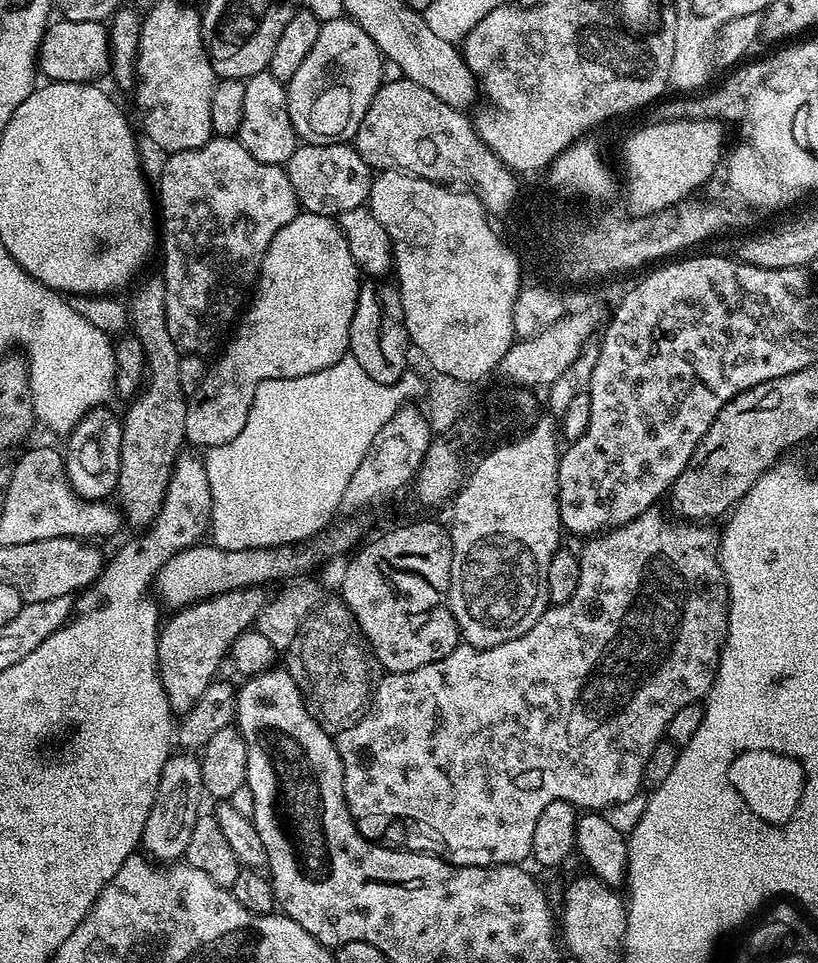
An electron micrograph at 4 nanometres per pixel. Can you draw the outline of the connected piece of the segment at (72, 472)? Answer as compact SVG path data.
M101 406L88 412L71 432L67 433L68 449L63 449L64 469L73 490L84 500L104 500L117 491L120 482L120 443L122 420Z

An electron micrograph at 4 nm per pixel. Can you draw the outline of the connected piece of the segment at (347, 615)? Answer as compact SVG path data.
M340 598L327 600L304 621L298 637L298 649L300 648L300 664L312 683L310 704L316 721L320 723L322 730L336 734L354 726L364 717L376 695L376 686L382 679L382 669L352 611Z

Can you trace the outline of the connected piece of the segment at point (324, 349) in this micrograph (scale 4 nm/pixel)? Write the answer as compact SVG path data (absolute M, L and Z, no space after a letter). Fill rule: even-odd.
M301 211L300 215L294 218L294 222L286 222L286 226L282 226L282 230L274 234L262 258L260 274L254 285L254 295L243 313L244 321L242 316L234 328L236 337L225 346L224 353L216 360L216 365L212 364L207 369L200 389L187 397L188 409L184 427L187 443L197 444L192 446L207 450L222 446L226 442L234 442L234 438L242 434L242 426L246 426L256 386L261 380L281 380L314 374L318 370L334 366L334 362L342 359L348 352L350 322L354 318L361 287L361 273L354 258L350 258L350 246L346 246L346 238L333 217Z

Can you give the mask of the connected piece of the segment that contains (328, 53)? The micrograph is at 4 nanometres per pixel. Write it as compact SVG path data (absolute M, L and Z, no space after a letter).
M347 18L338 20L326 20L321 23L318 30L318 38L314 42L314 47L311 48L310 54L306 54L306 62L302 62L302 66L298 66L298 71L294 73L294 78L286 81L288 89L288 109L290 110L290 122L294 122L294 130L297 137L301 141L310 144L347 144L355 137L358 126L362 122L362 118L366 114L366 110L370 106L370 102L374 98L374 94L380 89L384 76L384 64L386 65L385 57L380 55L378 46L370 38L370 34L366 34L366 30L362 30L356 23Z

